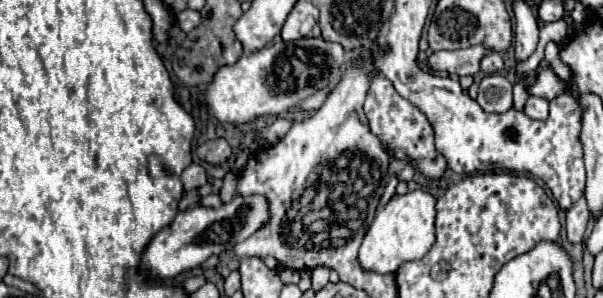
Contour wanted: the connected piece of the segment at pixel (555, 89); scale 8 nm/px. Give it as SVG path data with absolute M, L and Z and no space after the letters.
M551 66L539 68L533 86L527 90L529 96L539 96L539 98L545 98L545 100L553 100L553 98L557 98L557 96L561 96L565 92L567 92L567 82L561 80L553 72Z

